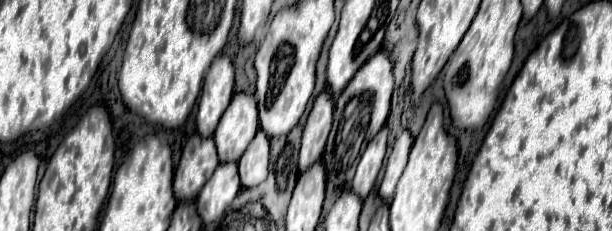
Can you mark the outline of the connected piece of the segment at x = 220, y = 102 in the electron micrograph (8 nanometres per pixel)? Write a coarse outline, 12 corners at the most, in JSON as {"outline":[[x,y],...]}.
{"outline":[[216,56],[204,76],[196,126],[212,136],[234,94],[234,66]]}

